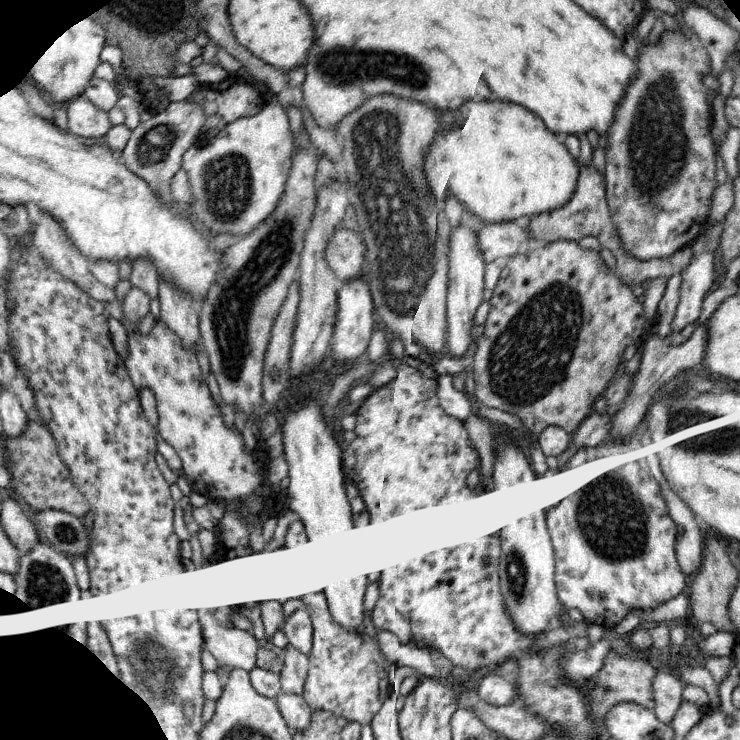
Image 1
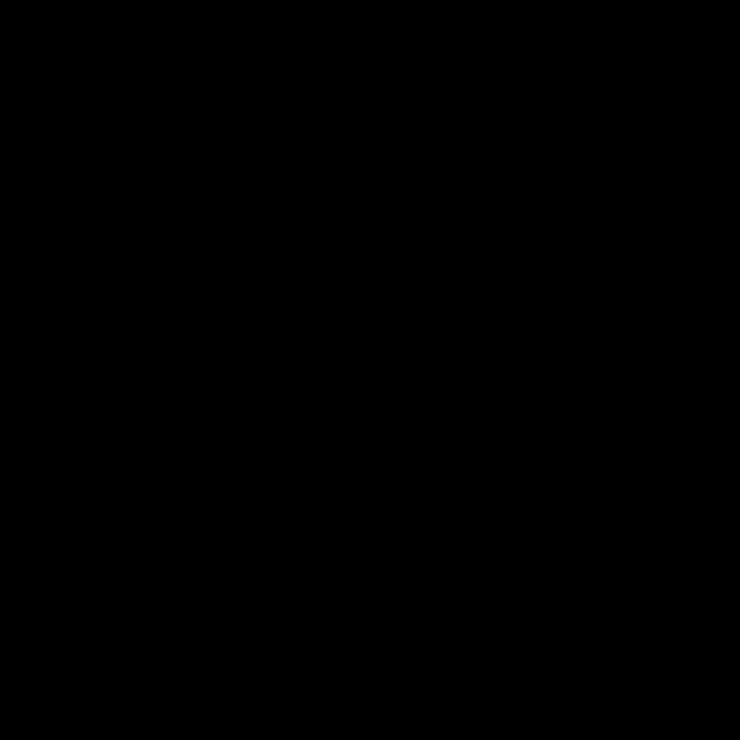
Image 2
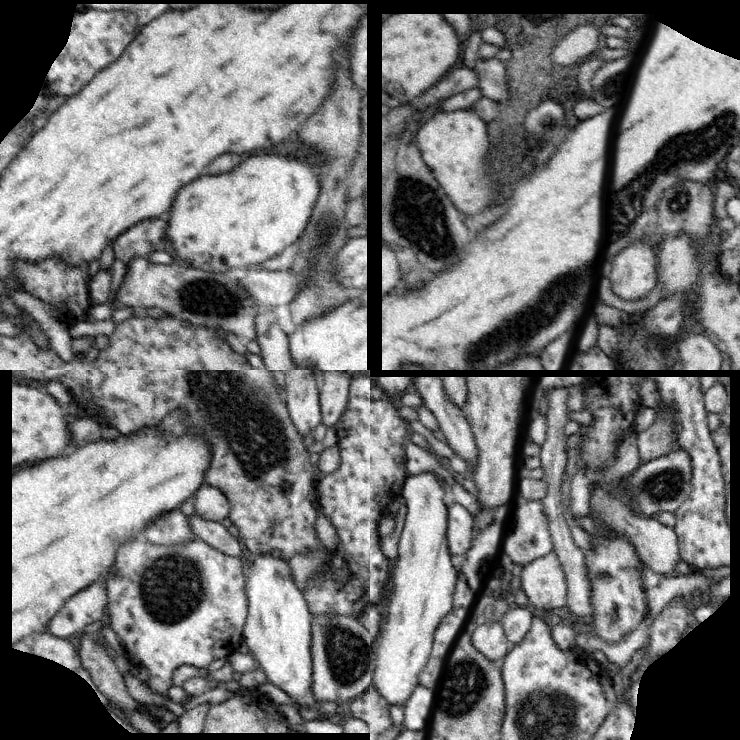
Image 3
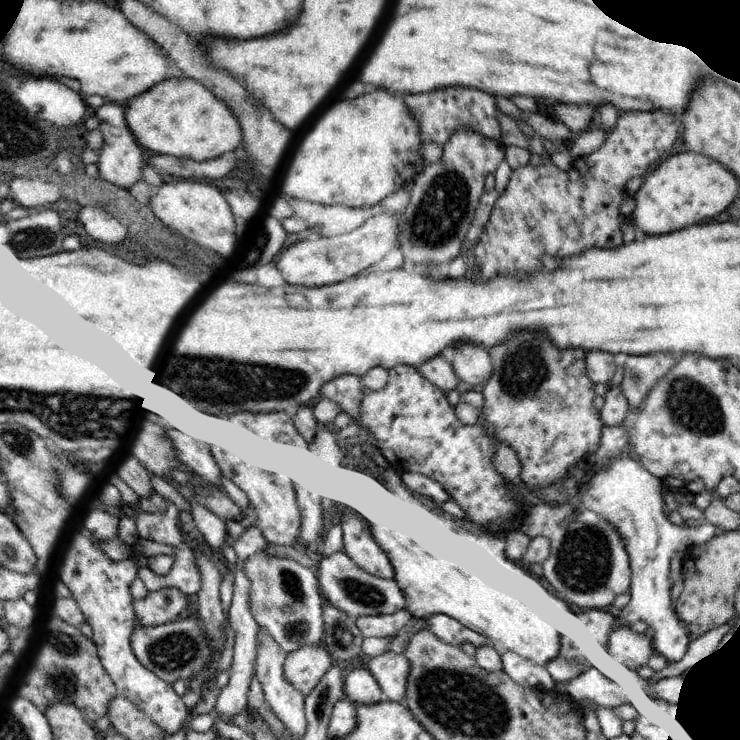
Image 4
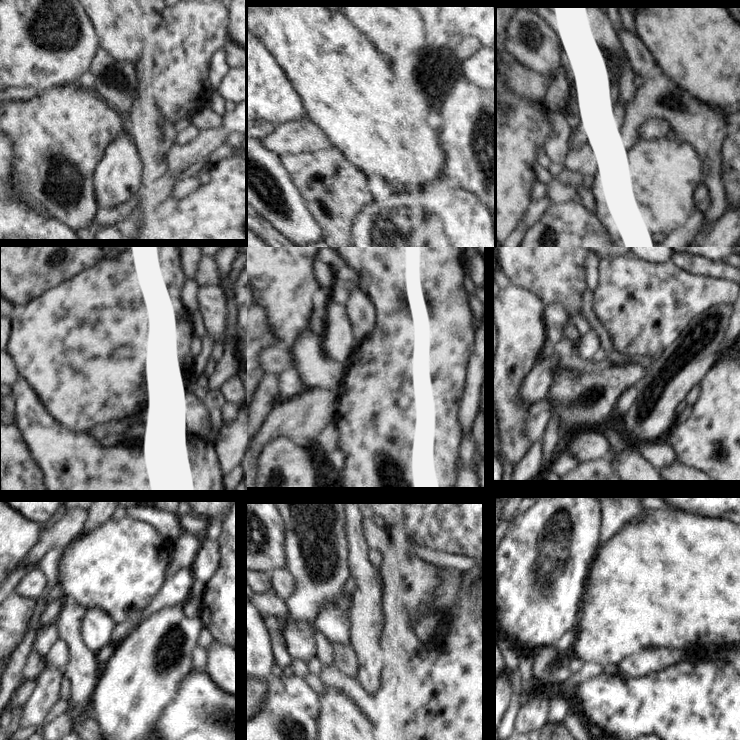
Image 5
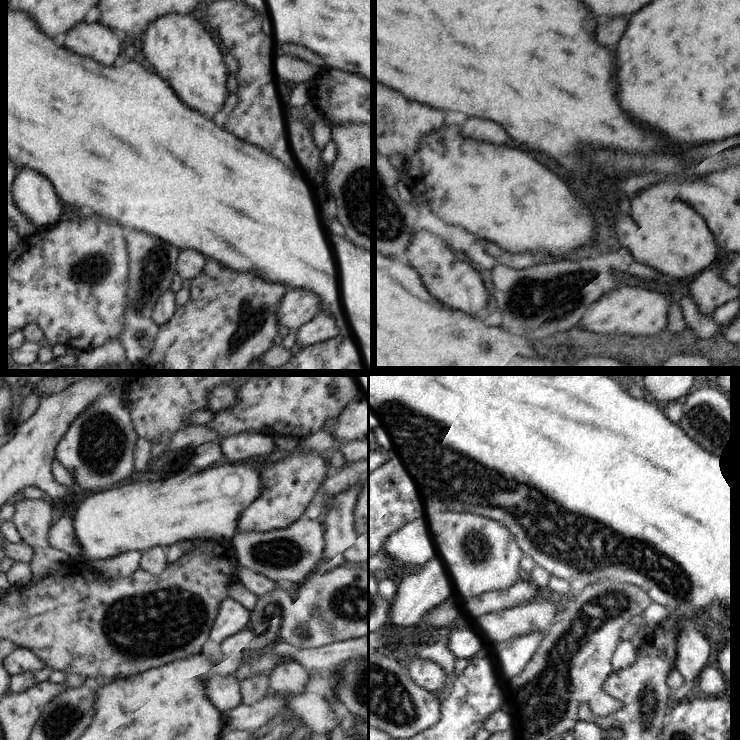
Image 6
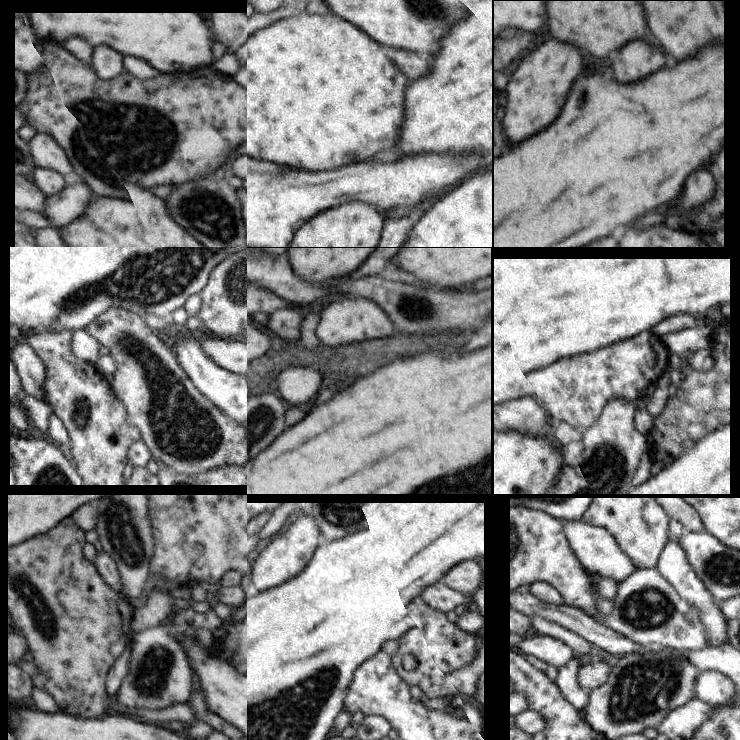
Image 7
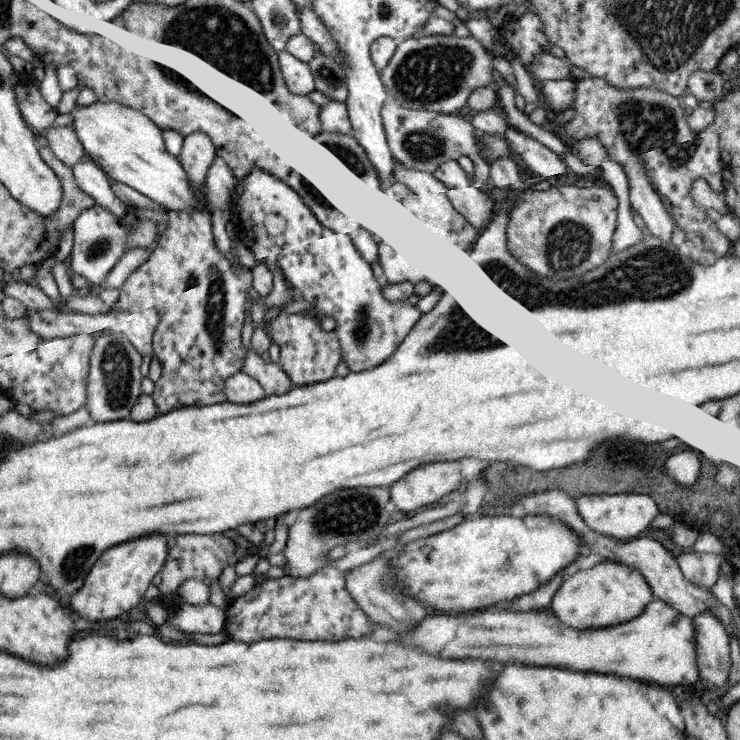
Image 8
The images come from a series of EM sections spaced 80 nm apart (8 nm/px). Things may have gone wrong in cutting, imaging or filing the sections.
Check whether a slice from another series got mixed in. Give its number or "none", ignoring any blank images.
5

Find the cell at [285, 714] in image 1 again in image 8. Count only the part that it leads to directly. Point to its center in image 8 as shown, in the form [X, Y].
[297, 73]

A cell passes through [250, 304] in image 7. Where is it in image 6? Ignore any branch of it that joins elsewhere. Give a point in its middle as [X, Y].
[709, 291]

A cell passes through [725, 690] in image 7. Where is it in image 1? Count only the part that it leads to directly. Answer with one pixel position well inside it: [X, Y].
[234, 646]

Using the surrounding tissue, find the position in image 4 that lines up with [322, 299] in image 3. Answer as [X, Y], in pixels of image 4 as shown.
[363, 274]

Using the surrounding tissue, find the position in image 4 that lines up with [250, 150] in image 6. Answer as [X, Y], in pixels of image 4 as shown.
[584, 249]

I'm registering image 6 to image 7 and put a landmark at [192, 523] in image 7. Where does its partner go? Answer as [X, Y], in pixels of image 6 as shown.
[80, 279]

